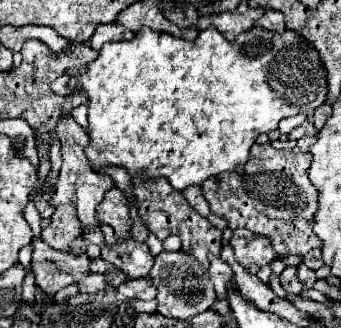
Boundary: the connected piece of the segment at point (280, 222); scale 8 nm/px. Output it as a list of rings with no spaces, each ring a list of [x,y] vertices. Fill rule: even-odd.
[[[253,144],[245,174],[219,174],[201,184],[203,196],[213,214],[225,218],[229,228],[247,228],[271,240],[273,250],[283,258],[287,254],[303,256],[323,242],[313,234],[313,214],[317,210],[317,190],[307,178],[311,154],[299,148],[277,150],[271,144]]]

